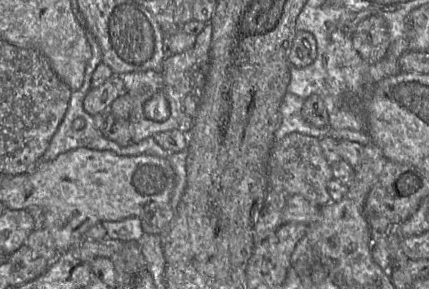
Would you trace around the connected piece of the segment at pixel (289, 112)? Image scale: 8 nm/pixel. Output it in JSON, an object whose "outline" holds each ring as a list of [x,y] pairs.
{"outline":[[[288,91],[285,93],[280,105],[281,123],[275,133],[274,142],[280,141],[283,137],[293,132],[320,139],[328,136],[330,131],[333,130],[329,127],[317,128],[307,123],[302,116],[304,101]]]}

